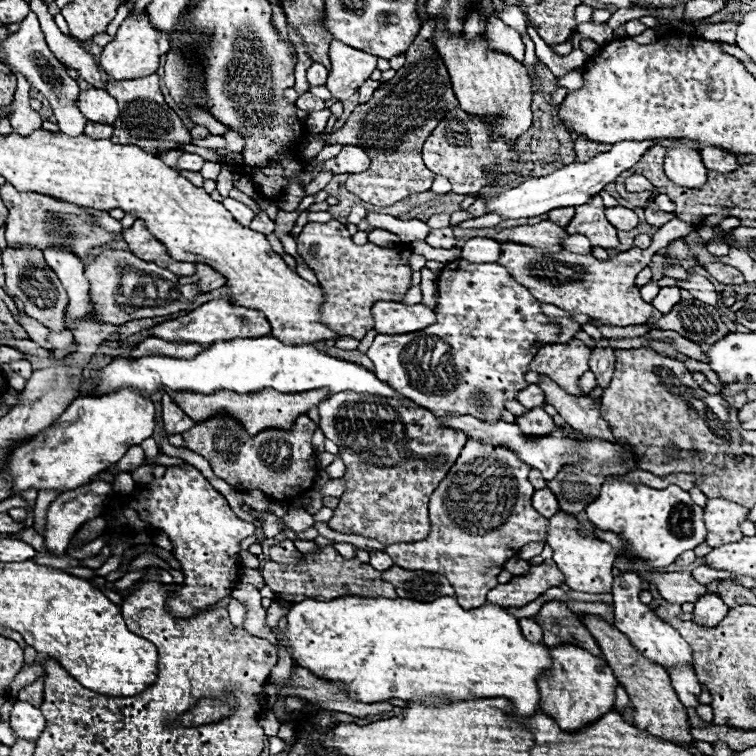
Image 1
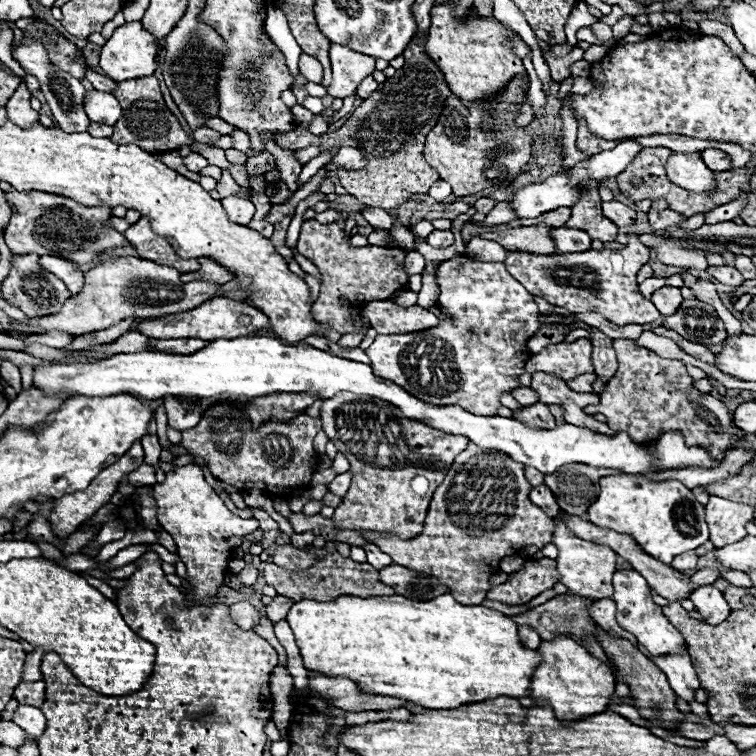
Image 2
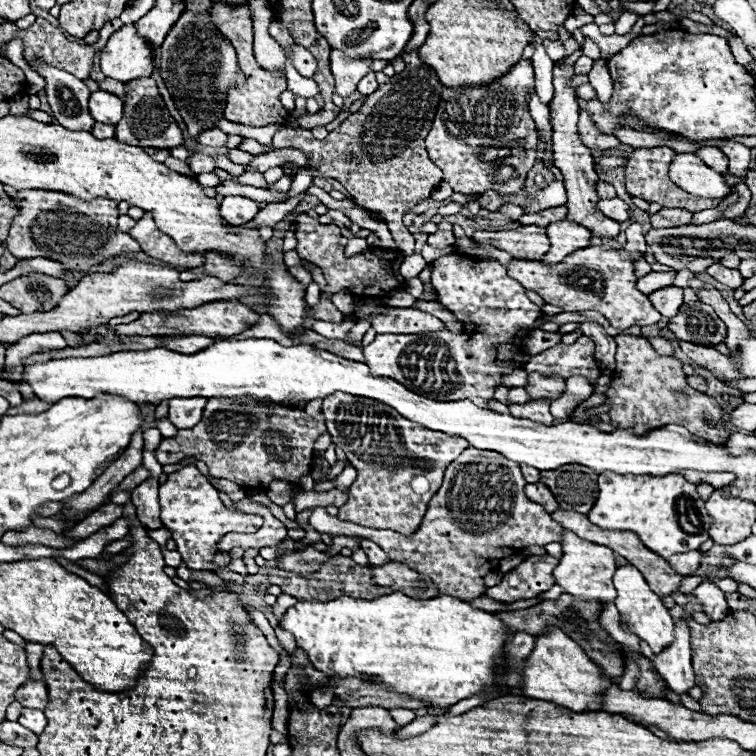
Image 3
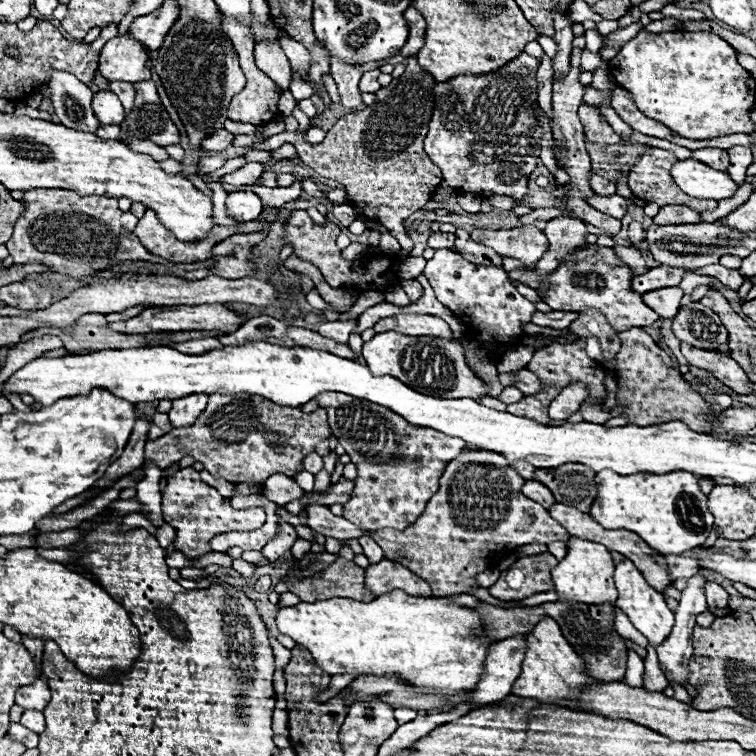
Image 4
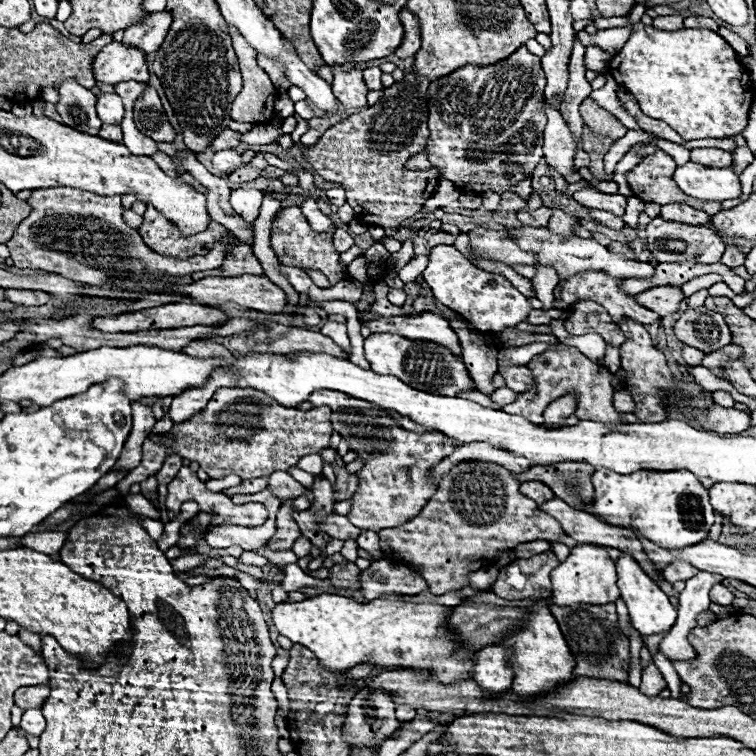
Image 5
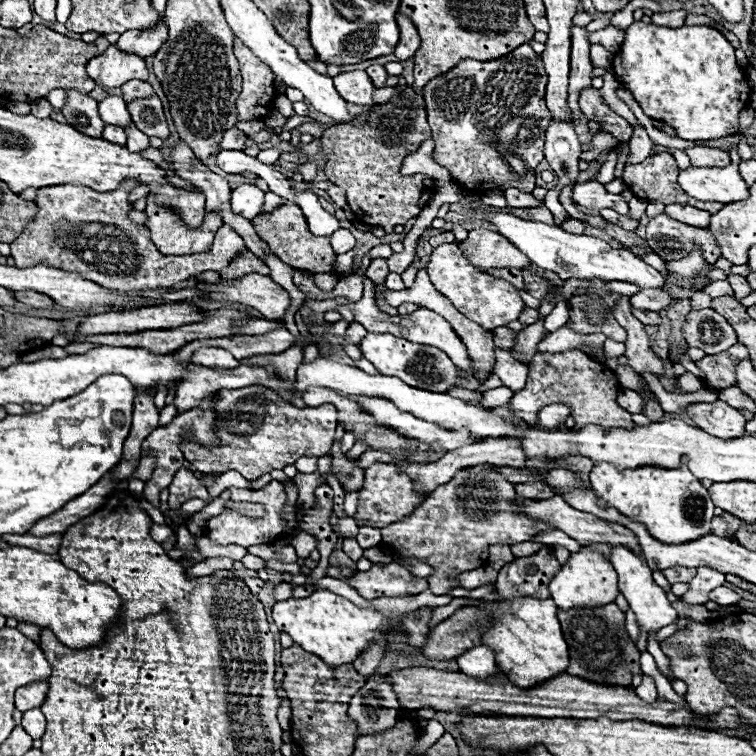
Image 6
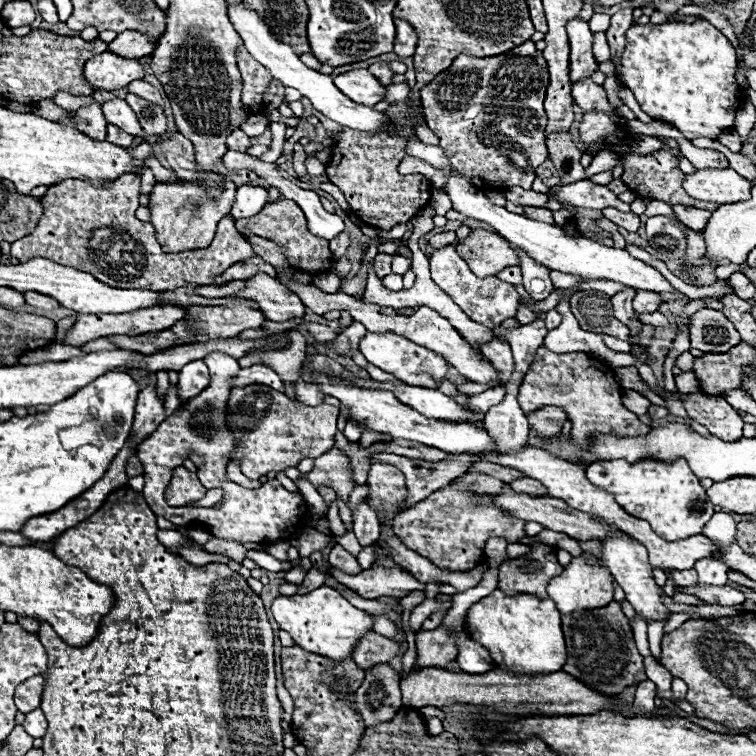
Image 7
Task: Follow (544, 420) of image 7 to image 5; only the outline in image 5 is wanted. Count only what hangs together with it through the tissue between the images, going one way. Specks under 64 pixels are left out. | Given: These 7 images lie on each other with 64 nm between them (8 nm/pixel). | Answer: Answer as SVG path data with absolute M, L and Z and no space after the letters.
M568 394L568 396L562 396L562 398L554 400L544 410L546 424L562 424L568 416L574 414L574 408L576 408L576 396L574 394Z

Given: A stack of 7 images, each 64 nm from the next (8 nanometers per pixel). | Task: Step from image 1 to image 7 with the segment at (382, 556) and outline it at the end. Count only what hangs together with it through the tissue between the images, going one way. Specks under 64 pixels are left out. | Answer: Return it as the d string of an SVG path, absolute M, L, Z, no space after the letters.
M360 502L354 510L354 534L362 546L376 544L380 538L380 524L376 512L366 502Z

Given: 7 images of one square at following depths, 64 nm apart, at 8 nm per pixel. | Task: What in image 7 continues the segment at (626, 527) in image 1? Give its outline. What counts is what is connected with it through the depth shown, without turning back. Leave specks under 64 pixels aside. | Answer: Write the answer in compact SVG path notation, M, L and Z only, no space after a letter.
M678 458L674 464L658 460L640 460L634 464L628 464L626 460L592 462L586 472L588 480L598 488L606 488L622 510L634 518L646 520L658 536L670 542L702 534L702 528L714 514L714 504L708 500L706 490L700 486L684 458Z

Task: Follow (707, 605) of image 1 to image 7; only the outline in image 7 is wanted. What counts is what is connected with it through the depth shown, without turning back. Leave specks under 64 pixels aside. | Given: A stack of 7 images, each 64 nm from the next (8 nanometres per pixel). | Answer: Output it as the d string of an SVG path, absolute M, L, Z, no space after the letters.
M708 586L708 588L696 588L694 592L700 600L708 604L720 604L720 606L736 606L742 604L746 598L742 592L730 588L730 586Z

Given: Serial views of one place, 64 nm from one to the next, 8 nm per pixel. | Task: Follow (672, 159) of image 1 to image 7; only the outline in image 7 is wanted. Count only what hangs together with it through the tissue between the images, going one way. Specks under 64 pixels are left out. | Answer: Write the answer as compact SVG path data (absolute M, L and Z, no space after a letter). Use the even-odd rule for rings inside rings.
M736 132L721 134L717 140L733 153L738 153L742 148L741 138ZM708 168L686 174L682 188L702 202L732 204L748 200L752 184L732 168Z

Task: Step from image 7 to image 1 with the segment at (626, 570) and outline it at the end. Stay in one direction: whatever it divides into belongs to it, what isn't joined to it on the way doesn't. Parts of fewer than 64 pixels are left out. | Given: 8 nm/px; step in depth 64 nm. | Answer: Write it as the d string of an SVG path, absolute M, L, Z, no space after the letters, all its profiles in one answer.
M626 572L614 580L614 588L612 588L612 594L614 594L614 626L622 634L626 634L630 644L646 660L660 664L664 668L678 668L678 666L694 668L690 644L672 626L668 626L666 622L656 618L648 604L640 602L640 586L642 586L642 580L630 572Z

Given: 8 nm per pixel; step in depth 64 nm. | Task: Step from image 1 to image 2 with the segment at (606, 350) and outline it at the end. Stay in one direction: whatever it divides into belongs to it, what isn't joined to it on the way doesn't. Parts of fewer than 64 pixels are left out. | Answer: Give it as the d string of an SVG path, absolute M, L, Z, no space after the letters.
M596 328L590 330L590 336L592 336L592 346L594 346L594 350L592 350L594 372L606 384L614 376L614 372L618 368L616 354L614 354L614 348L612 348L612 340L608 336L604 336Z

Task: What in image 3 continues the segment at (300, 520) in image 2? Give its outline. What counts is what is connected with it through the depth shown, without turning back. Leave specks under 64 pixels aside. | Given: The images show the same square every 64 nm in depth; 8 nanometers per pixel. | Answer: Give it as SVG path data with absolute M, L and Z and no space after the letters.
M466 448L444 474L440 490L428 504L420 528L404 538L392 530L374 530L342 522L336 516L326 514L322 506L312 510L310 526L328 536L358 536L374 540L392 562L406 564L408 568L426 574L434 580L440 594L458 596L458 600L474 600L484 596L484 576L492 572L496 562L526 546L546 546L558 542L562 526L540 506L526 498L526 480L520 474L520 466L506 460L498 452L482 452L478 448Z

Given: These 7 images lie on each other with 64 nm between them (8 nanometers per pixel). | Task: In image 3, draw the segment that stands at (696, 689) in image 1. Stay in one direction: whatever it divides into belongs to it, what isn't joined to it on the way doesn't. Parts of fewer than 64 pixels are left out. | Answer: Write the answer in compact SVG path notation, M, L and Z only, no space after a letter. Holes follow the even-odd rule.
M684 622L676 624L676 640L672 646L662 650L660 654L651 652L648 644L640 640L641 654L651 660L656 672L666 680L666 686L676 694L688 694L690 688L696 686L694 672L690 664L690 632ZM680 680L680 682L678 682Z

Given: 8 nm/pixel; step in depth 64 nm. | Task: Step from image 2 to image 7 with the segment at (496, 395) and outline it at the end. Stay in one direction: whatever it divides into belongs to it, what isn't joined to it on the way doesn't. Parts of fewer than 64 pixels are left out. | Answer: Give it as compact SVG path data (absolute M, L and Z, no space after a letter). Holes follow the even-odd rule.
M442 246L432 252L430 256L430 272L432 280L478 324L484 324L486 328L496 328L504 320L514 318L518 312L518 292L512 284L498 280L496 276L490 278L478 278L470 272L470 266L458 256L454 246ZM366 332L366 336L360 340L360 352L366 356L366 360L380 370L394 374L402 382L410 386L424 386L424 388L438 388L440 382L448 380L448 368L450 364L446 358L438 356L436 352L430 352L428 348L422 348L402 336L396 334L376 334L376 332Z

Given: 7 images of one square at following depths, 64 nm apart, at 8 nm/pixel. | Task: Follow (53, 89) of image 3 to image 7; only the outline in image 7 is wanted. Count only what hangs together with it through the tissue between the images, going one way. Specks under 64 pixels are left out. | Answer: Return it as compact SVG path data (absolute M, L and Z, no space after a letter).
M86 104L74 112L70 112L70 118L76 120L76 128L94 138L94 140L104 140L106 138L106 120L104 120L104 114L100 110L100 104Z

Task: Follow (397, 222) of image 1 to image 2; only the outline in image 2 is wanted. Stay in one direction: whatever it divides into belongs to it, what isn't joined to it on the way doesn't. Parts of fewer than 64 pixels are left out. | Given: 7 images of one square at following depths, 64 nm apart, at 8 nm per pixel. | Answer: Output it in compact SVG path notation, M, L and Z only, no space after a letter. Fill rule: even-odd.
M366 208L364 212L364 218L368 220L368 224L372 224L374 228L380 228L380 230L388 230L390 226L394 226L394 218L382 210L374 210L374 208ZM420 220L420 222L414 222L410 224L410 232L416 236L416 238L426 238L430 232L432 232L432 224L428 220Z

